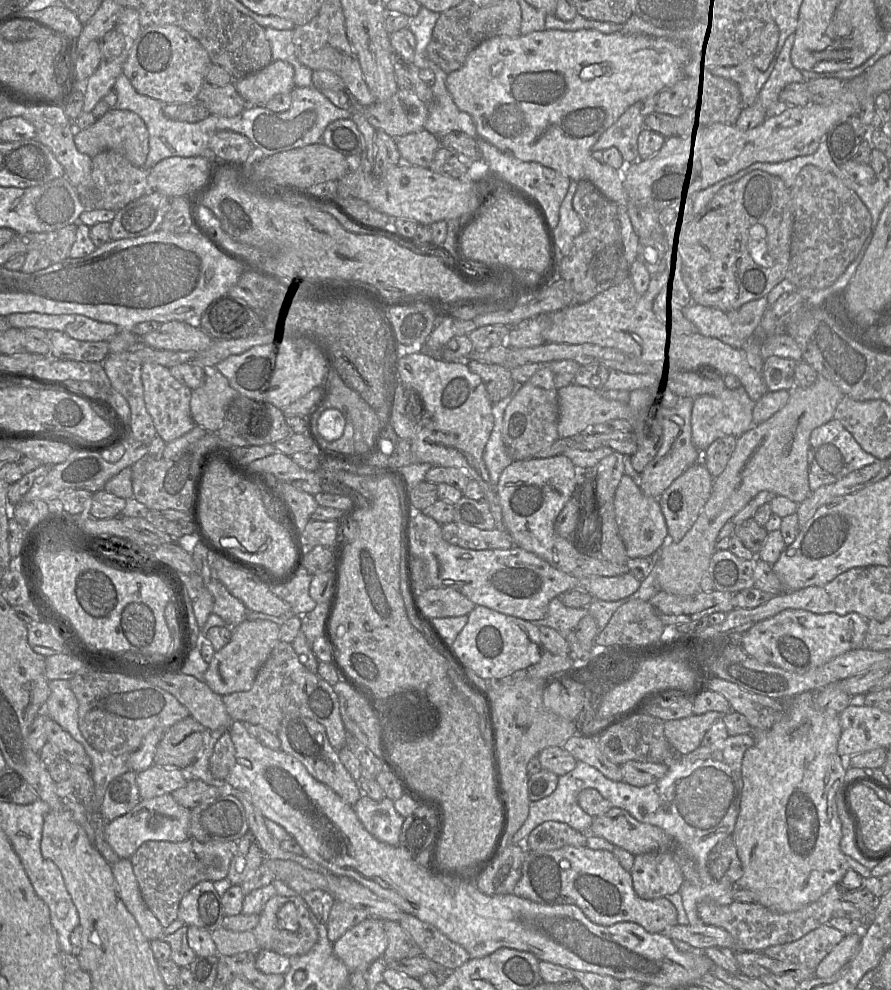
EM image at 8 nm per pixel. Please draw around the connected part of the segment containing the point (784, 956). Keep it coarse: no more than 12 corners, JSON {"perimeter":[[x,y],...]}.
{"perimeter":[[824,924],[763,953],[815,971],[844,937]]}

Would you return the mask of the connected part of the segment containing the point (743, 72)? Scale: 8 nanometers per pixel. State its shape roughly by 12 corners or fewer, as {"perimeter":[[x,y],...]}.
{"perimeter":[[755,65],[712,69],[737,84],[744,106],[754,104],[771,71]]}

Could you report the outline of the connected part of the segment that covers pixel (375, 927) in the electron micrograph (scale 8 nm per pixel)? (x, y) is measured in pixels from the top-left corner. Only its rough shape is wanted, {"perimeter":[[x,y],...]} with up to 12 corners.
{"perimeter":[[369,916],[335,941],[349,973],[367,973],[387,944]]}

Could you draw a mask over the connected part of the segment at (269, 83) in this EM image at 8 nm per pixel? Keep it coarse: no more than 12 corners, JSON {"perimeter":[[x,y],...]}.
{"perimeter":[[277,60],[232,83],[248,105],[295,88],[294,68]]}

